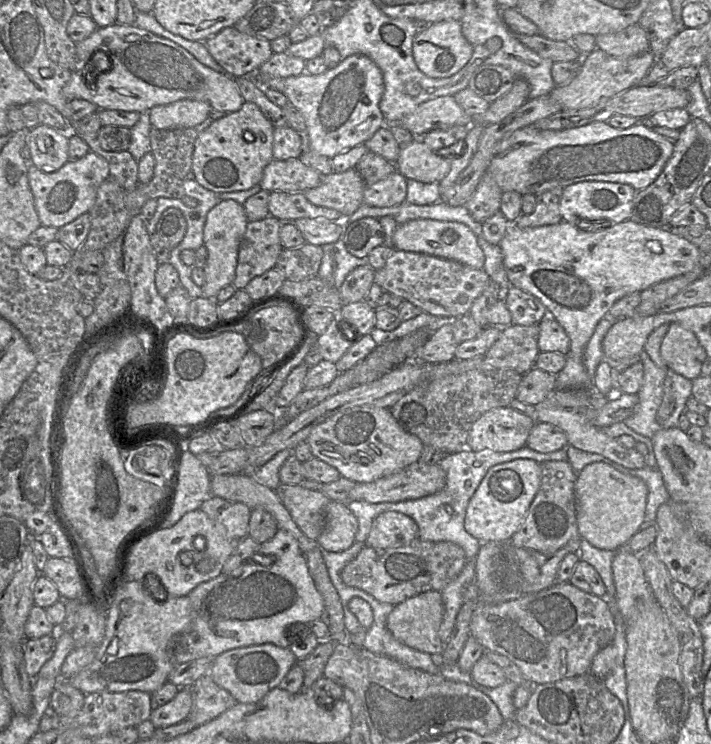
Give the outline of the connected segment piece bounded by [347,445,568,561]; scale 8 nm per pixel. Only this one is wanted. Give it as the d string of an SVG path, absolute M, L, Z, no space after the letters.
M527 445L510 452L496 452L492 450L473 451L465 448L458 452L447 454L445 458L438 462L440 467L446 472L446 485L441 491L435 494L399 502L347 502L349 509L358 521L358 530L355 536L356 542L366 542L372 523L379 514L386 511L396 511L411 517L417 523L418 538L421 540L452 542L459 545L465 551L467 561L476 557L482 541L469 534L464 527L469 501L492 466L515 459L533 459L541 464L545 461L567 461L568 456L566 448L550 453L539 453Z

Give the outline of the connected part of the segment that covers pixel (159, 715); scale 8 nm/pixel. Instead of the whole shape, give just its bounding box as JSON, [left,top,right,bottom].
[149,688,192,728]

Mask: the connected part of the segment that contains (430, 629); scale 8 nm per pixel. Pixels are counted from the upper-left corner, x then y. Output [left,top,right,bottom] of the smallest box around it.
[386,590,446,654]

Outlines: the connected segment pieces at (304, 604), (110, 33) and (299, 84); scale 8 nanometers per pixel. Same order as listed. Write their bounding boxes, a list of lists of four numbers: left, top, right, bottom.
[[171,528,326,664],[62,23,245,113],[258,54,385,158]]

